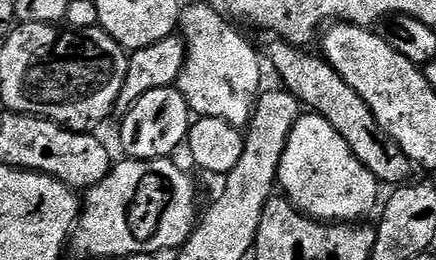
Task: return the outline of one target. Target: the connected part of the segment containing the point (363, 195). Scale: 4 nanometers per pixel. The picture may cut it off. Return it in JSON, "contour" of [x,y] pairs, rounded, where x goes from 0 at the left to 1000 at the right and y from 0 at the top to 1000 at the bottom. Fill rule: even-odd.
{"contour":[[[688,435],[681,477],[672,477],[644,600],[635,700],[647,742],[690,819],[734,854],[814,862],[839,842],[833,835],[860,788],[872,788],[872,700],[819,600],[810,600],[810,569],[791,554],[782,508],[732,438]]]}

